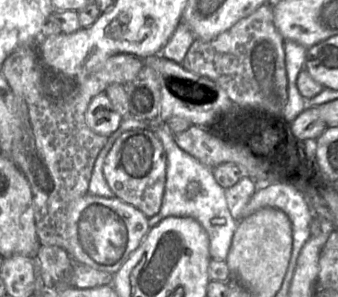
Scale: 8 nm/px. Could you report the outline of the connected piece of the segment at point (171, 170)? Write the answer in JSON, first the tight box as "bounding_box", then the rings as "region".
{"bounding_box":[147,120,238,261],"region":[[[160,120],[147,122],[151,124],[149,128],[155,131],[162,142],[167,156],[166,182],[162,205],[160,211],[148,219],[150,228],[169,216],[191,217],[198,221],[208,234],[211,258],[225,261],[238,224],[238,221],[232,217],[229,211],[225,189],[216,182],[213,169],[200,163],[179,148],[175,142],[175,136],[169,131],[165,123]]]}

